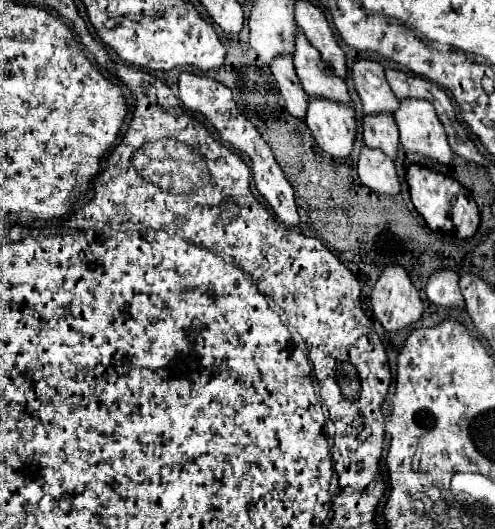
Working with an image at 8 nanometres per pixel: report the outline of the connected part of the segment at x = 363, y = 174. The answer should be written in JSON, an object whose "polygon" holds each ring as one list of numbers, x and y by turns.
{"polygon":[[366,146,362,148,358,160,358,176,362,184,376,194,386,194,386,196,400,194,396,166,392,160,388,160,386,154,380,154,378,150,366,150]]}

